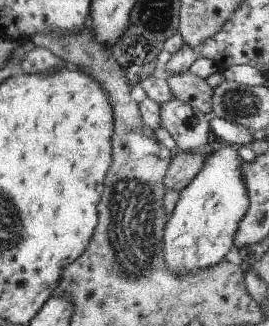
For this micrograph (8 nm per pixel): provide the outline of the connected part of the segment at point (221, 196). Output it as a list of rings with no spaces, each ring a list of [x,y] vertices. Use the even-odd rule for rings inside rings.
[[[225,145],[208,155],[201,171],[180,191],[178,202],[168,216],[164,235],[166,263],[171,273],[182,276],[213,267],[235,245],[236,231],[250,206],[241,167],[239,153]]]

